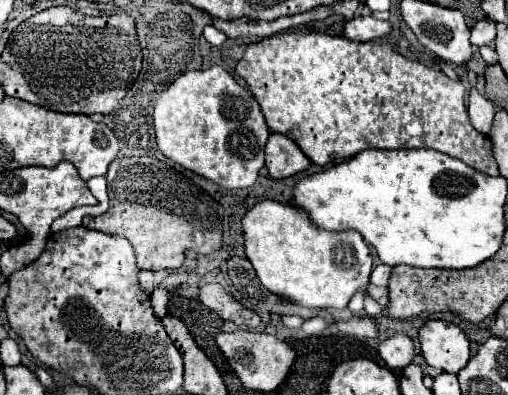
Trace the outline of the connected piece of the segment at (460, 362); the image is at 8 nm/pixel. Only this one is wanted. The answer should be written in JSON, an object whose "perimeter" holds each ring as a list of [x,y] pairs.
{"perimeter":[[[428,320],[418,330],[418,342],[430,366],[458,374],[470,360],[470,342],[462,328],[444,320]]]}

